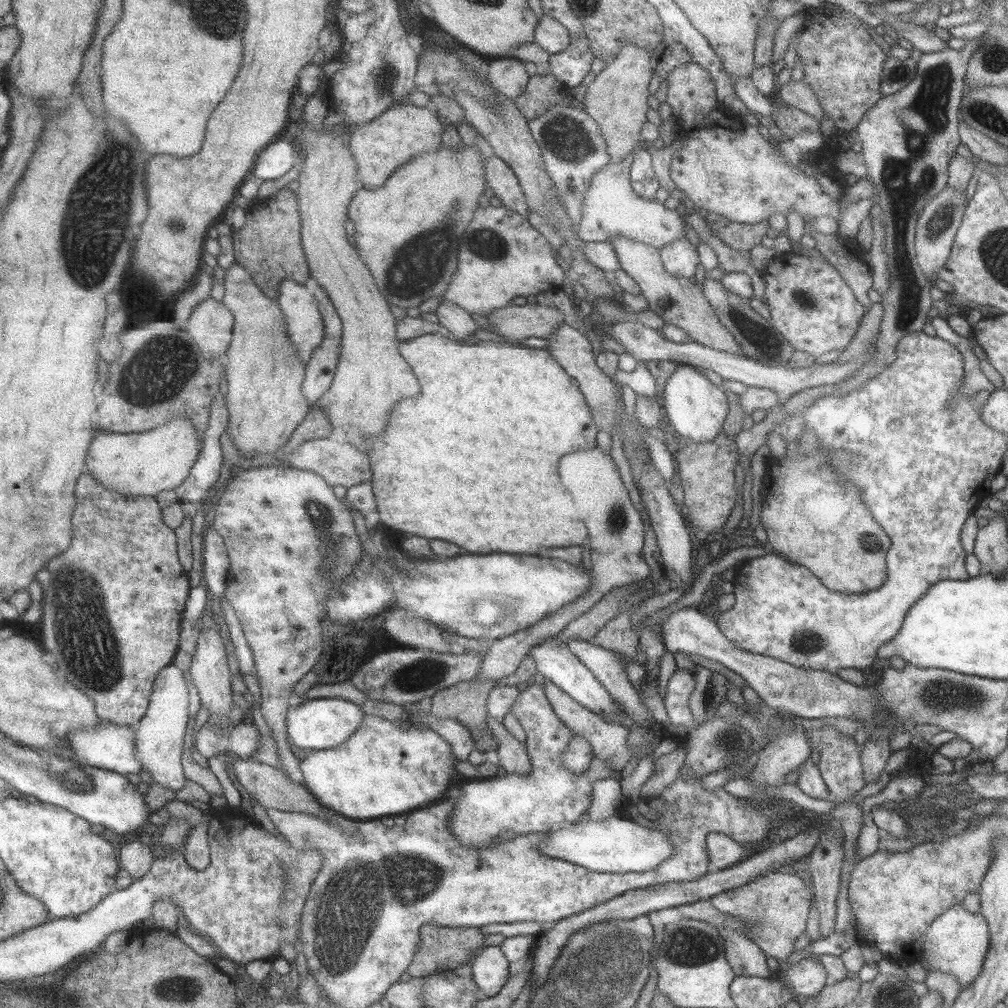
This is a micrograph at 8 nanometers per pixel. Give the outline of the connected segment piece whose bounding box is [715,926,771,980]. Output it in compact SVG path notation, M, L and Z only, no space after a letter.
M716 927L724 955L731 970L737 976L756 976L769 980L771 972L765 964L765 955L746 936L729 927Z

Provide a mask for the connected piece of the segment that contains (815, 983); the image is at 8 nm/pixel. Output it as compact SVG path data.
M805 957L785 971L785 986L793 991L795 998L815 996L830 979L824 966L811 957Z

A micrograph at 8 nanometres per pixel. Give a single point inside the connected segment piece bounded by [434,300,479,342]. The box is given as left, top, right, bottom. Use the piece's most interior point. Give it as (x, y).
(458, 322)

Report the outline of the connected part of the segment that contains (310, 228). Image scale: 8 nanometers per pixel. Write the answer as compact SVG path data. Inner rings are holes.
M304 124L301 130L300 144L302 144L301 169L297 177L296 201L300 216L300 240L301 247L308 265L309 279L317 282L317 285L327 293L329 301L335 307L337 316L342 322L340 336L340 349L338 351L337 370L329 388L309 407L318 406L327 420L335 428L343 428L347 432L347 440L355 444L362 453L366 454L366 444L359 444L364 440L363 434L377 436L385 428L387 412L393 408L395 402L399 402L403 396L413 396L419 392L419 384L407 366L405 360L397 350L398 338L396 337L395 318L389 311L389 304L383 298L382 291L375 286L374 276L365 264L359 260L355 248L347 242L347 234L344 225L348 220L348 204L355 190L359 188L358 172L353 155L348 145L339 134L335 125L324 128L316 133L309 125Z

